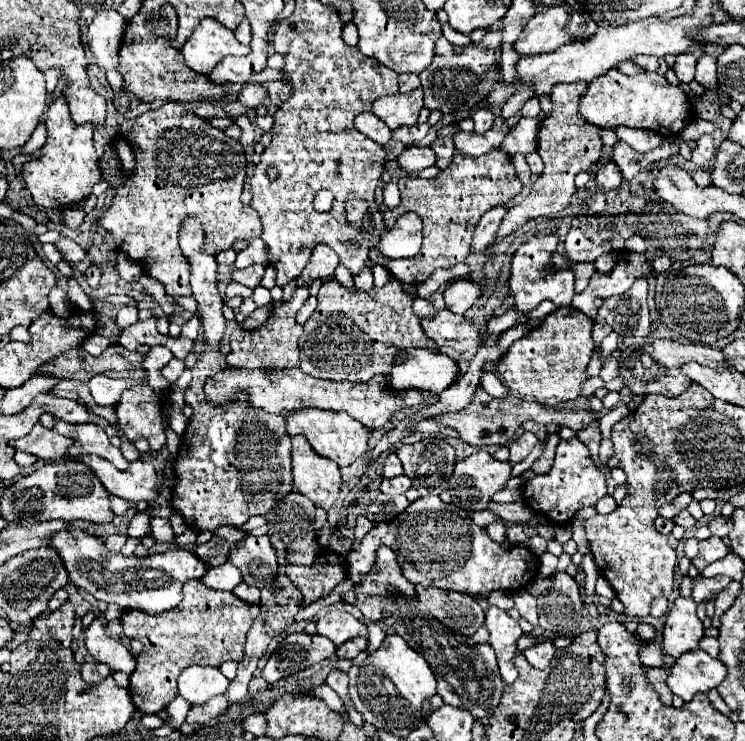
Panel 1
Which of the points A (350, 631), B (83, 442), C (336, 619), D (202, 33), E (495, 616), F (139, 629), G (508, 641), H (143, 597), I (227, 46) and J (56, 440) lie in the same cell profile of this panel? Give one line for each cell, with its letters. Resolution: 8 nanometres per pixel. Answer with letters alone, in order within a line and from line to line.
A C
B
D I
E G
F
H
J

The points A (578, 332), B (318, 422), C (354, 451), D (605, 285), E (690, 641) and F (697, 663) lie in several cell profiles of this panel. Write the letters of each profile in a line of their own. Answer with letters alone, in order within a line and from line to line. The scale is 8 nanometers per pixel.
A
B C
D
E
F

